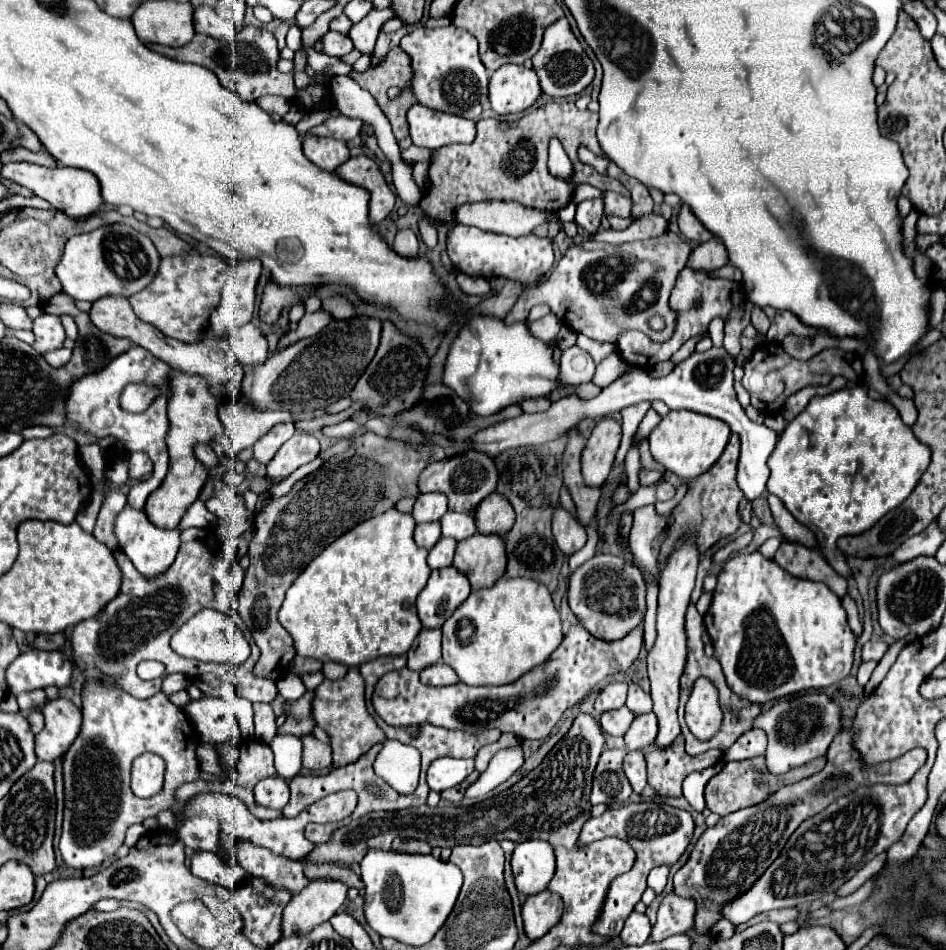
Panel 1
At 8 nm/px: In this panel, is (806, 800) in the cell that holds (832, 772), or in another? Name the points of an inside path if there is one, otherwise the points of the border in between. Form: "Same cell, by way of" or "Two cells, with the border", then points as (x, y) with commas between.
Same cell, by way of (817, 783)

